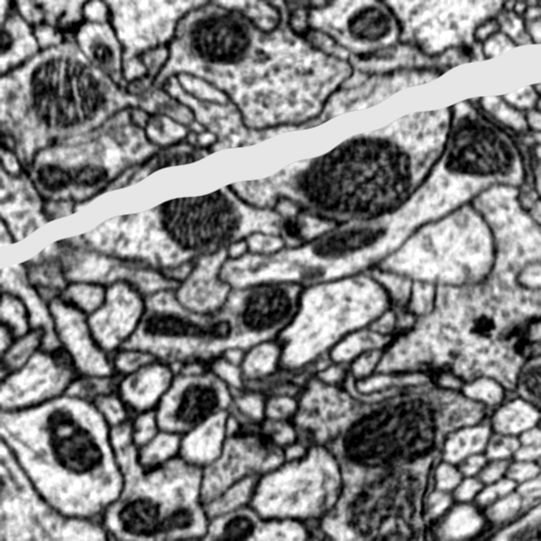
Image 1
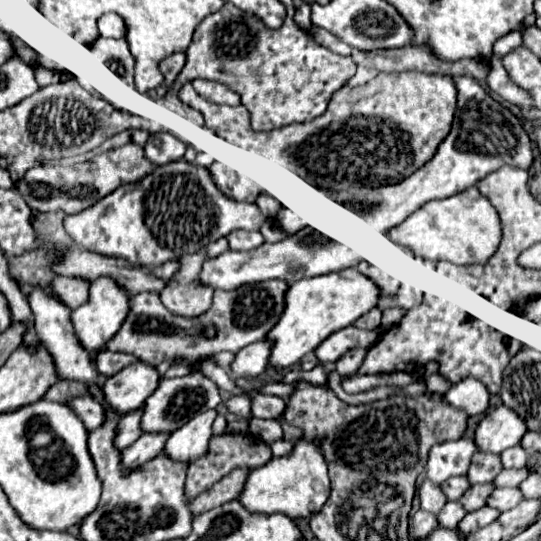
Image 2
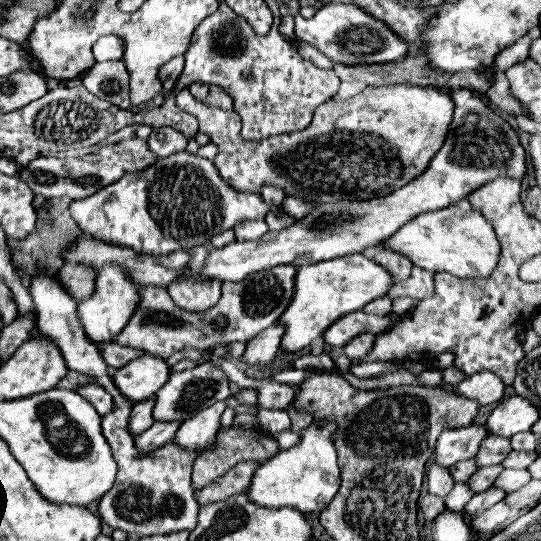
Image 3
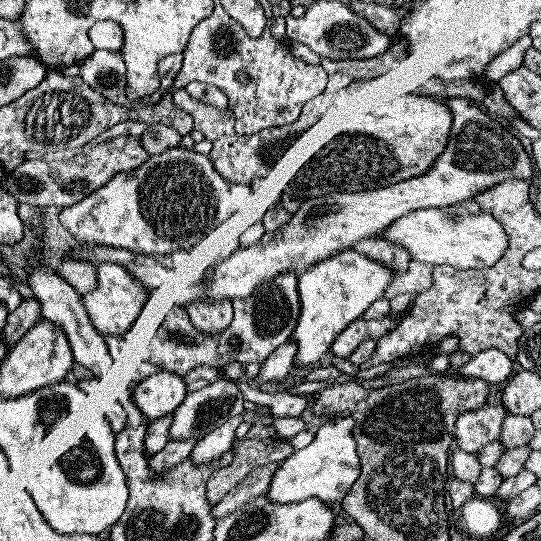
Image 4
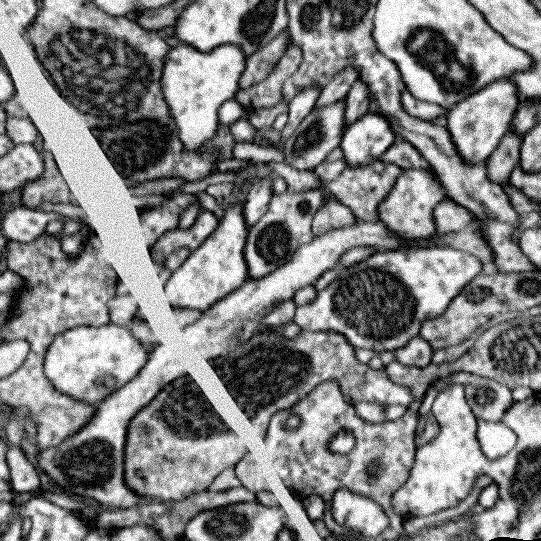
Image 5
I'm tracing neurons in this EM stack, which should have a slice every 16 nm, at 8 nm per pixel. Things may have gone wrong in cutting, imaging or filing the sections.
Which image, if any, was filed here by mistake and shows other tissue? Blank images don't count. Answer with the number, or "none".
none

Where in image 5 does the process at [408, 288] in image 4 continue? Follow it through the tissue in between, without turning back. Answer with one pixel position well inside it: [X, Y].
[121, 308]

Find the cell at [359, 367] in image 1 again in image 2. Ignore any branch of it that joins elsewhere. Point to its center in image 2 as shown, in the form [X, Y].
[351, 363]

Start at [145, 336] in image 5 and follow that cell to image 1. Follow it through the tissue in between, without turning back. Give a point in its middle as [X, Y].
[399, 288]

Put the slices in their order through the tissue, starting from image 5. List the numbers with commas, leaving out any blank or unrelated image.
5, 4, 3, 2, 1

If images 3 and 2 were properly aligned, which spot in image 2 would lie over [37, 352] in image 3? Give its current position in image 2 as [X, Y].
[30, 358]

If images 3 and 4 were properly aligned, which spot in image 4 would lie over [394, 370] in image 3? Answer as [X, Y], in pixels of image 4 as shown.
[400, 367]

